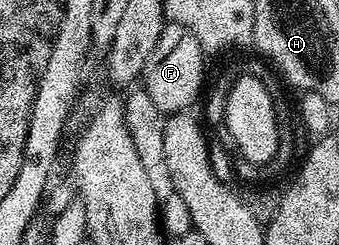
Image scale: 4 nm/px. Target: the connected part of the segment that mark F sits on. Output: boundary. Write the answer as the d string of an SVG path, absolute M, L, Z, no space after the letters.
M166 22L159 41L155 41L155 49L151 49L145 62L143 89L163 112L176 113L192 108L197 94L199 99L206 86L205 62L207 62L205 50L201 48L199 41L195 41L192 33L183 29L183 25Z

